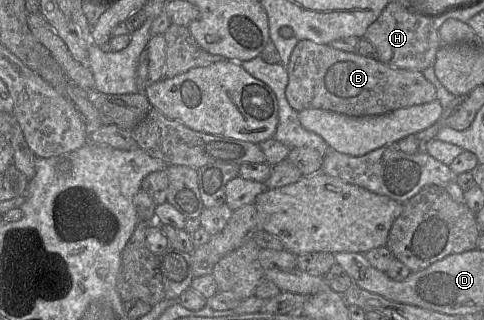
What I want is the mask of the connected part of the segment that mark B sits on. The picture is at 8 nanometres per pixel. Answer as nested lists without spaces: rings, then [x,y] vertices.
[[[310,40],[298,42],[293,49],[286,69],[289,76],[285,91],[286,98],[289,105],[297,112],[304,109],[322,109],[353,117],[378,116],[437,99],[436,88],[421,71],[393,68],[377,59],[357,53],[344,52],[334,49],[330,45],[316,44]]]

